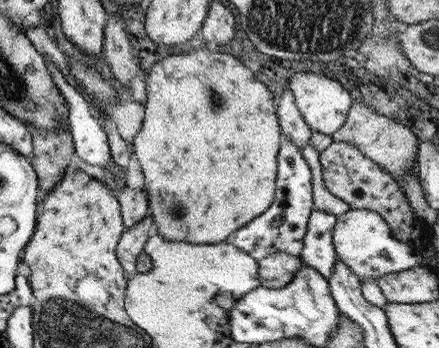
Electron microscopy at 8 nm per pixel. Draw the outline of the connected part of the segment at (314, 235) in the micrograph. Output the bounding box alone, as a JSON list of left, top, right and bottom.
[298,208,337,279]

